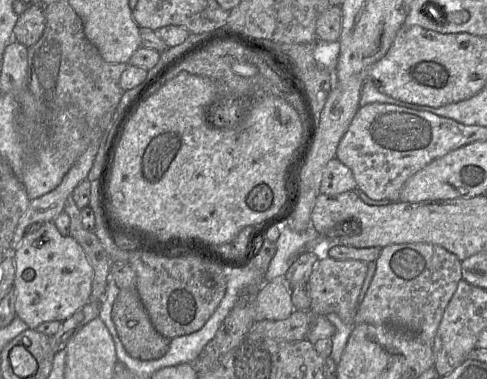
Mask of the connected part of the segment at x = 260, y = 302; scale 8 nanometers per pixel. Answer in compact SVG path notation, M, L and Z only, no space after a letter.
M274 278L264 284L256 299L256 321L278 321L294 311L290 284L283 278Z

